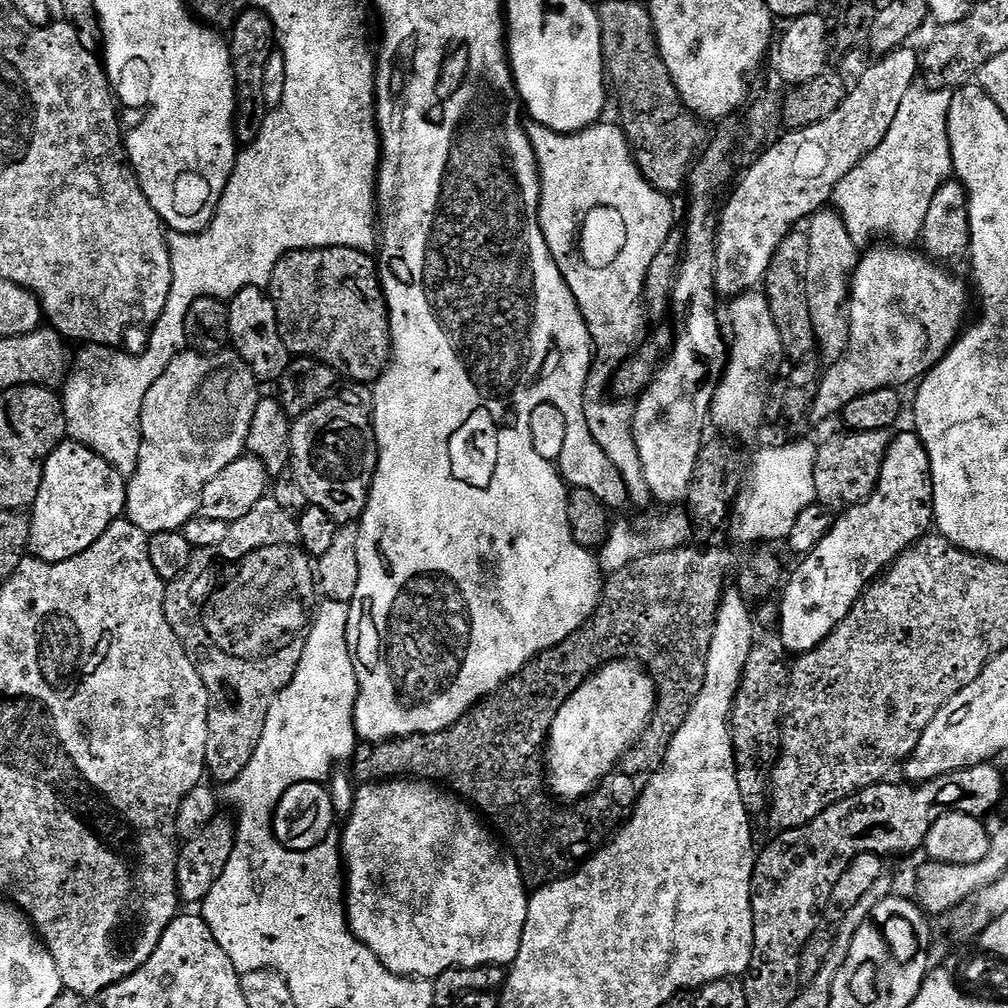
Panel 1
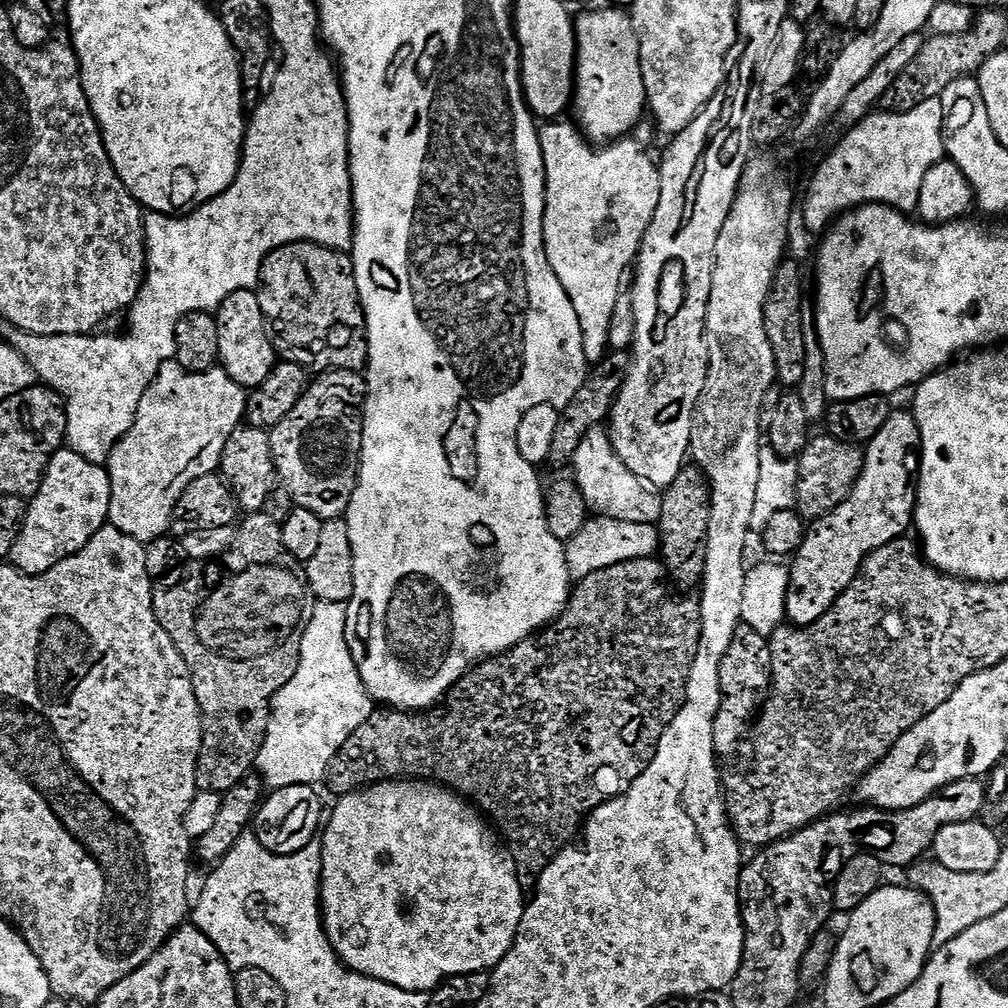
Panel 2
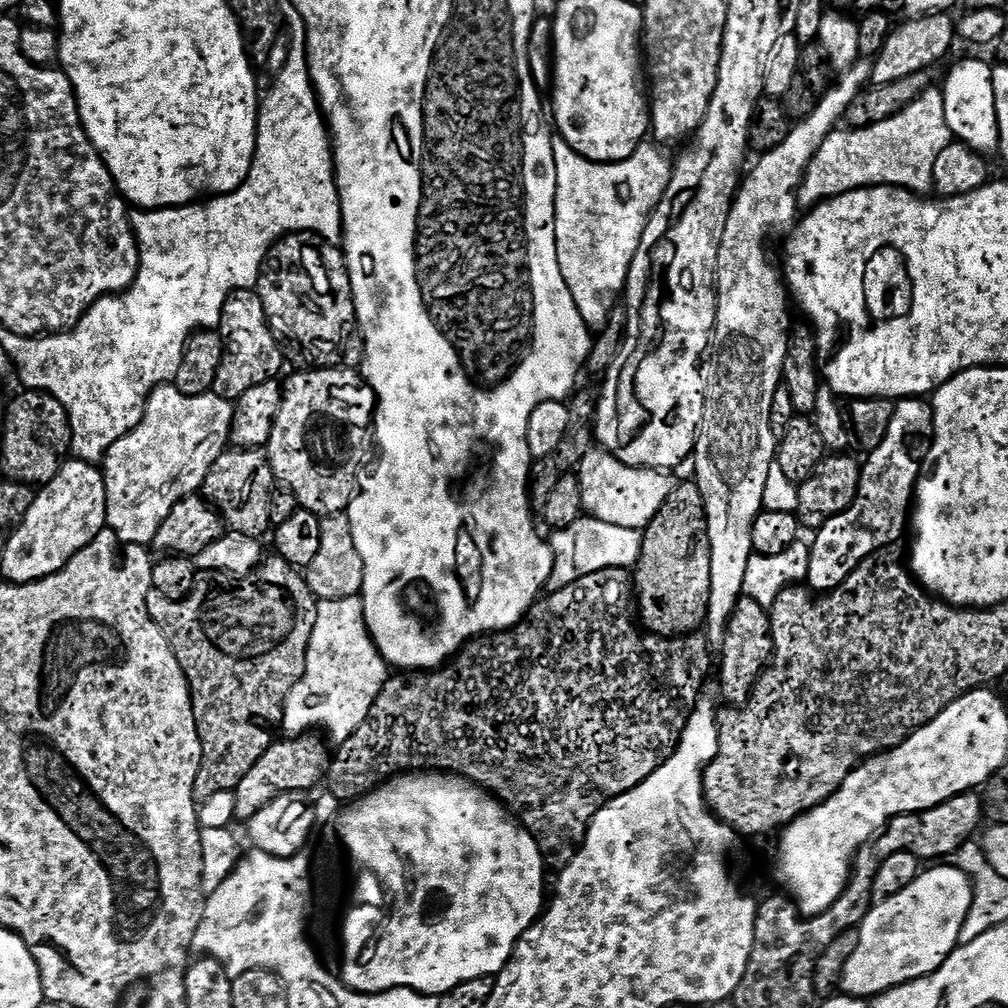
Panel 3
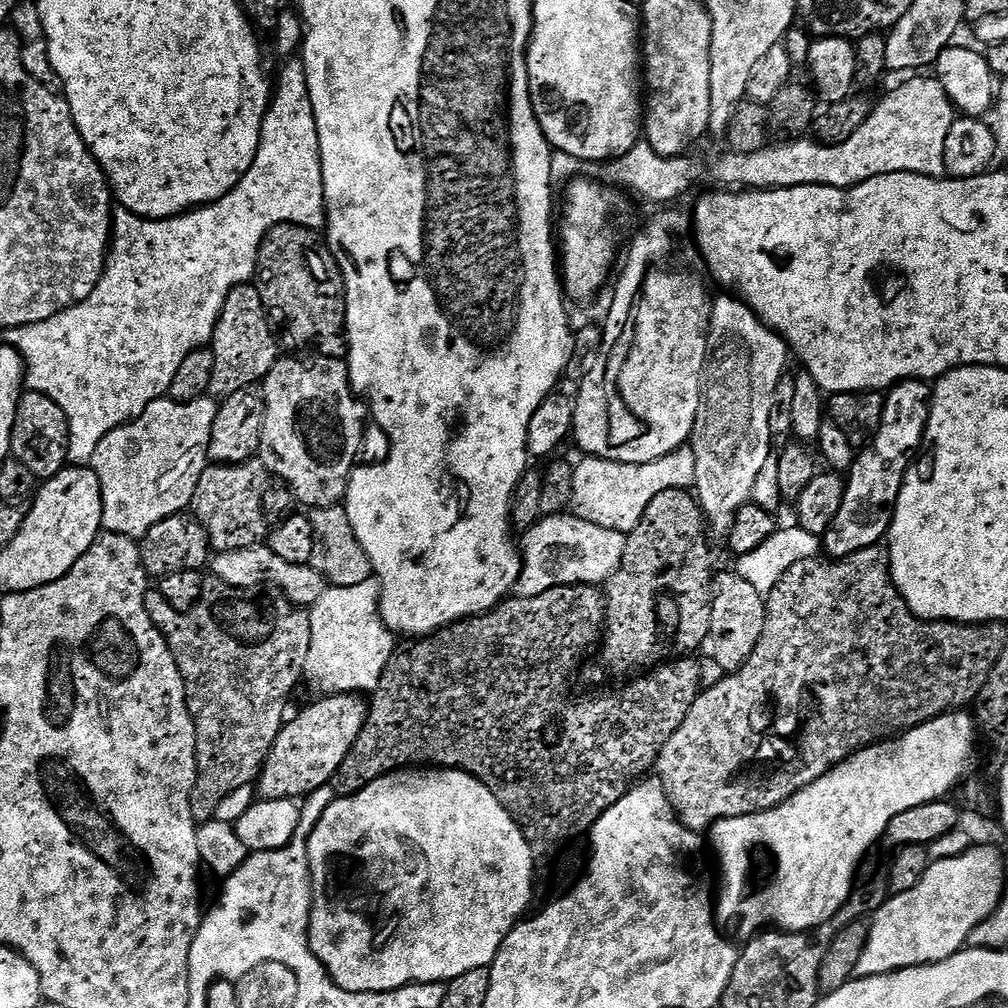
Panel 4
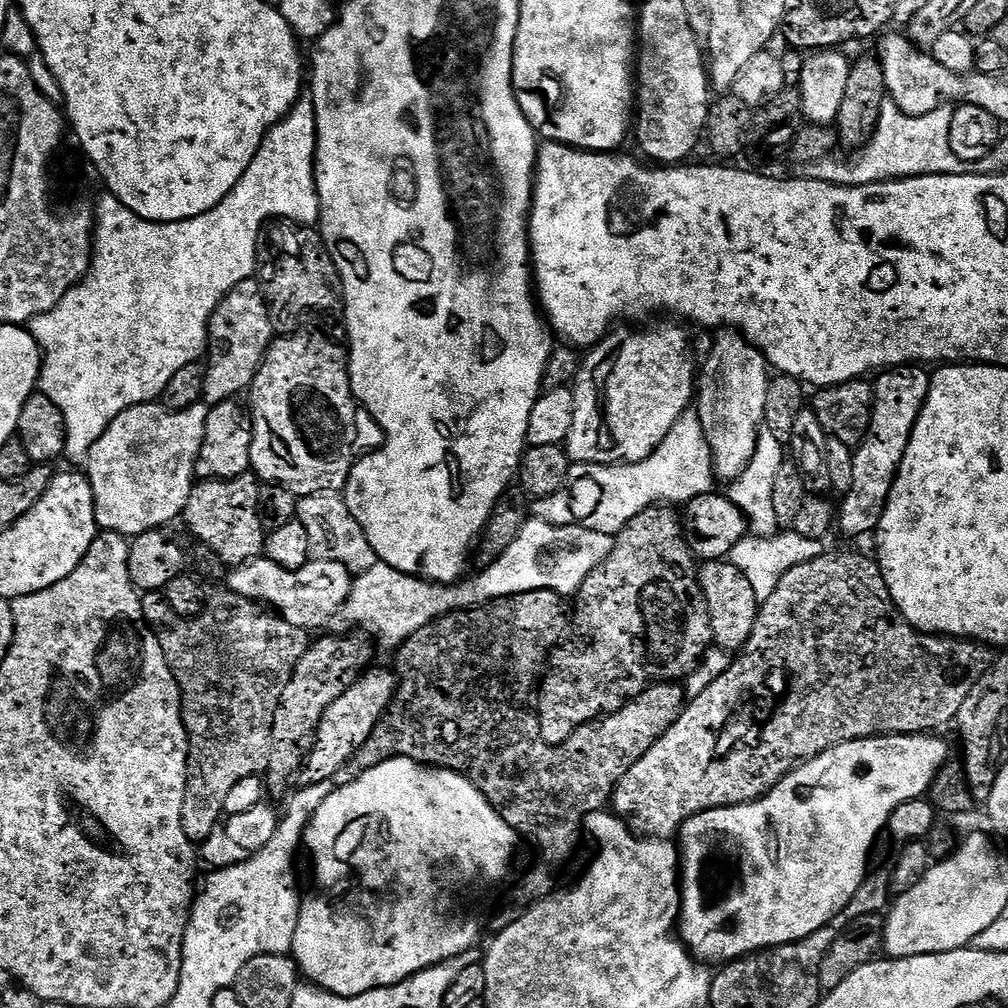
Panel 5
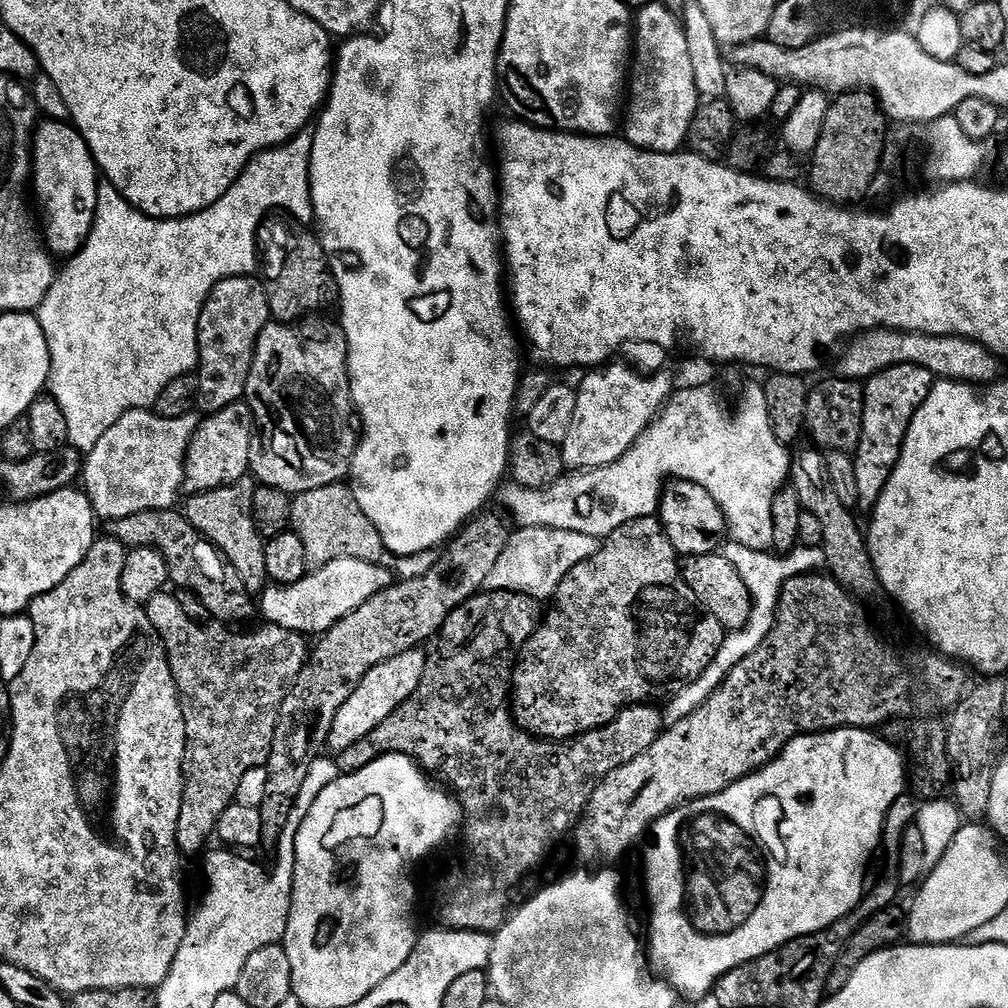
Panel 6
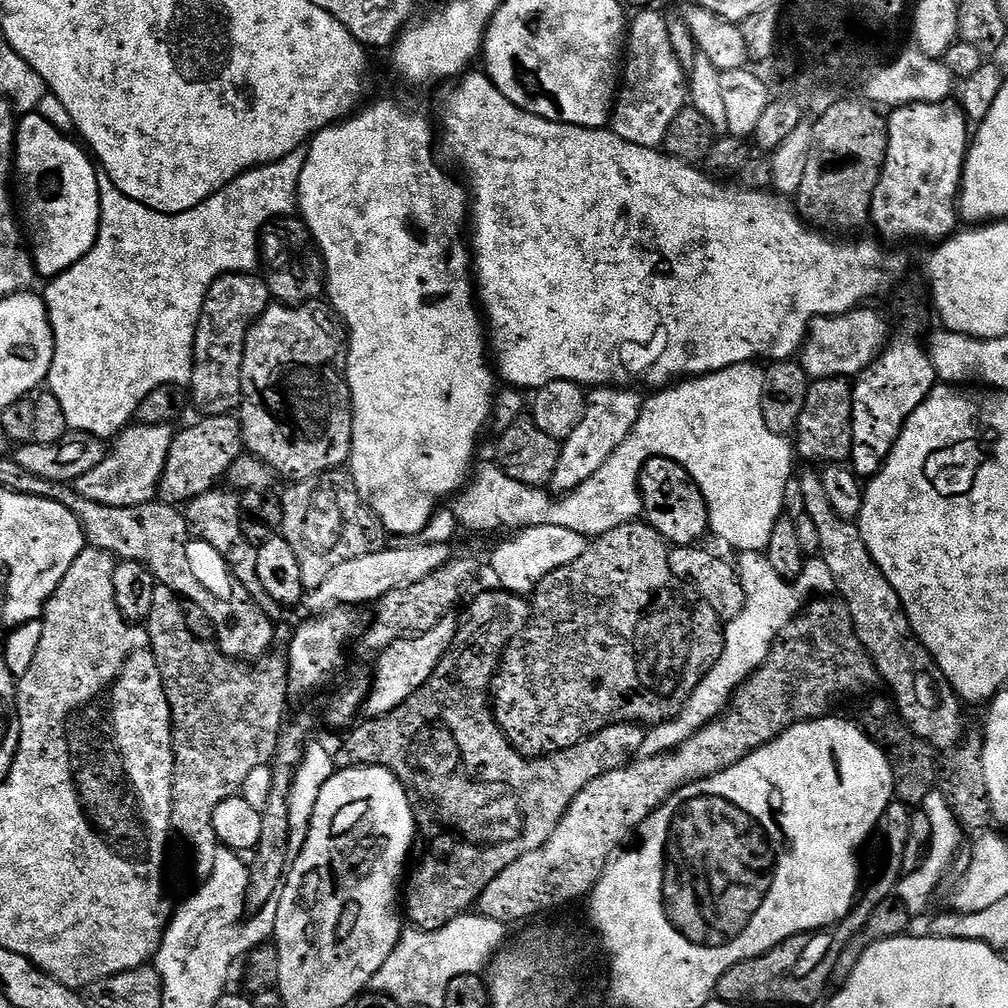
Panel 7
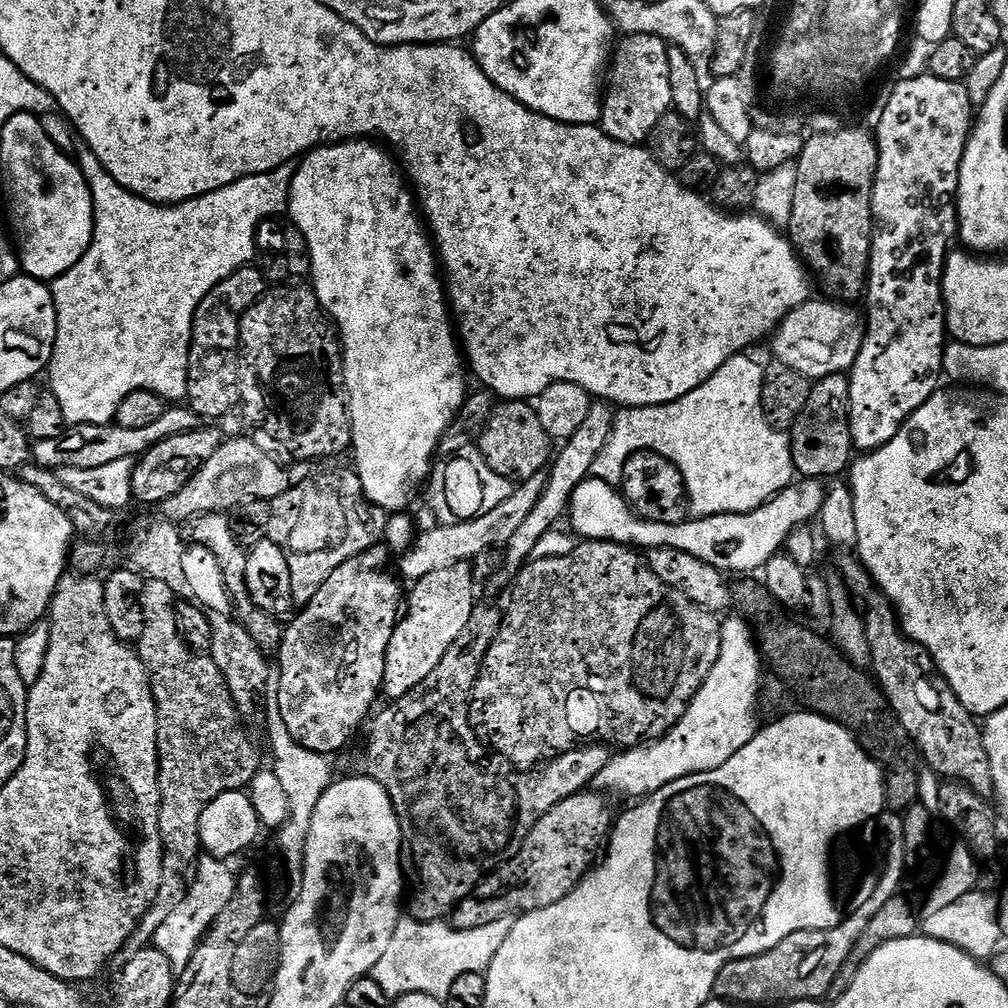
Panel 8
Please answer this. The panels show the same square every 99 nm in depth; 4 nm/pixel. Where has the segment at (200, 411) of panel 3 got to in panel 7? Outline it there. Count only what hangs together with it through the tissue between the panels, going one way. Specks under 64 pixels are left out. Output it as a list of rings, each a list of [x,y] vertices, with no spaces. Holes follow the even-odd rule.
[[[137,423],[123,429],[120,435],[115,437],[104,461],[94,466],[94,470],[82,474],[82,478],[75,480],[76,491],[85,500],[104,504],[107,508],[139,508],[153,503],[160,486],[160,475],[170,454],[173,435],[174,428],[170,424],[150,426]]]

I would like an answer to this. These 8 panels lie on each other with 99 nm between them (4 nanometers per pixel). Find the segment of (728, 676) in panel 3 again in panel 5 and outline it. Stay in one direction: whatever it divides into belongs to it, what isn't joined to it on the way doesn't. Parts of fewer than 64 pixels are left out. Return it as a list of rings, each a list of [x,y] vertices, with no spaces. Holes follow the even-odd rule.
[[[727,559],[701,563],[698,575],[700,588],[708,603],[715,647],[729,654],[739,653],[754,631],[754,622],[762,603],[754,594],[754,586],[750,586],[750,578],[746,578],[746,574],[742,574],[742,570],[738,570],[738,566],[734,566]]]

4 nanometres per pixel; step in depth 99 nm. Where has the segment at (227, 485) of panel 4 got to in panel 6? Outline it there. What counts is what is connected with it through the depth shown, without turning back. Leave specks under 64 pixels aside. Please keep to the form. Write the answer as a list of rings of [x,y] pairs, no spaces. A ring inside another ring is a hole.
[[[247,475],[230,486],[222,486],[218,490],[210,490],[197,496],[188,496],[183,501],[185,504],[182,504],[187,527],[211,543],[230,568],[237,572],[245,587],[254,594],[264,590],[269,581],[264,549],[266,540],[256,529],[252,517],[252,499],[257,487],[257,481],[251,475]]]

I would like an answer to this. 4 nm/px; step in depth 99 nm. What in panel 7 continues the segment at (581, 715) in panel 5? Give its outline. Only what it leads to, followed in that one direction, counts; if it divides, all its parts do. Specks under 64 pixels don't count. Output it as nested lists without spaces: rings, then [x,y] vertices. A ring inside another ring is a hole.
[[[646,522],[623,524],[606,534],[595,537],[589,543],[586,554],[570,562],[570,566],[562,566],[562,570],[554,570],[554,574],[546,574],[542,582],[530,596],[531,616],[525,627],[516,635],[500,658],[500,667],[496,669],[490,685],[490,709],[496,718],[496,724],[504,732],[513,748],[522,756],[539,758],[547,753],[565,748],[572,748],[580,740],[585,740],[612,724],[638,724],[655,726],[673,720],[686,706],[690,694],[710,674],[714,662],[722,658],[724,649],[724,630],[720,615],[709,606],[699,595],[693,594],[684,581],[678,579],[670,570],[668,554],[670,548],[665,541]]]

